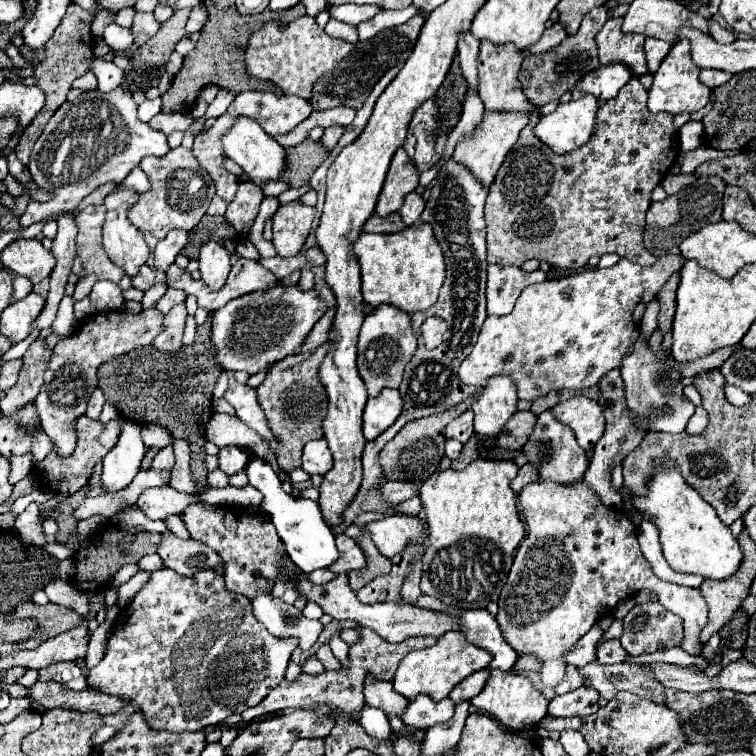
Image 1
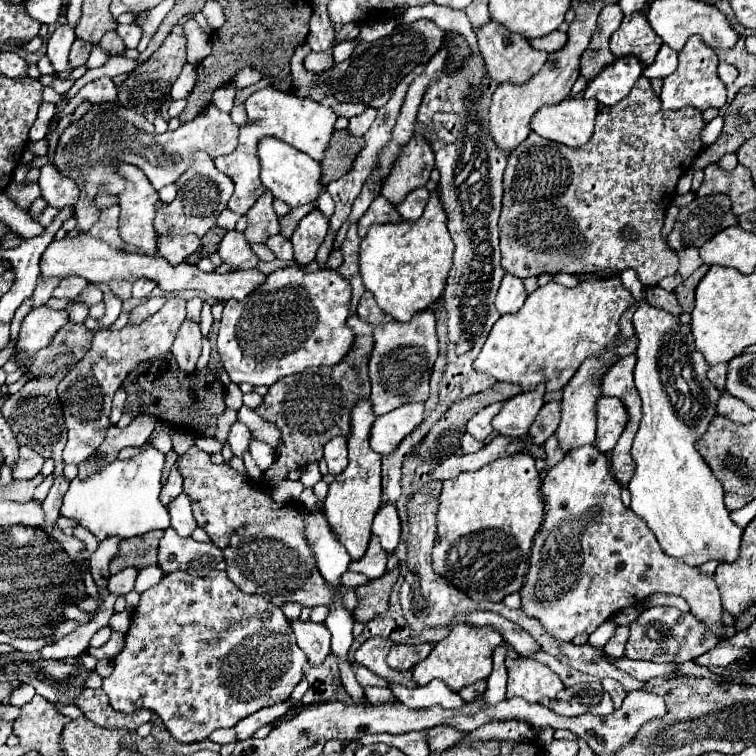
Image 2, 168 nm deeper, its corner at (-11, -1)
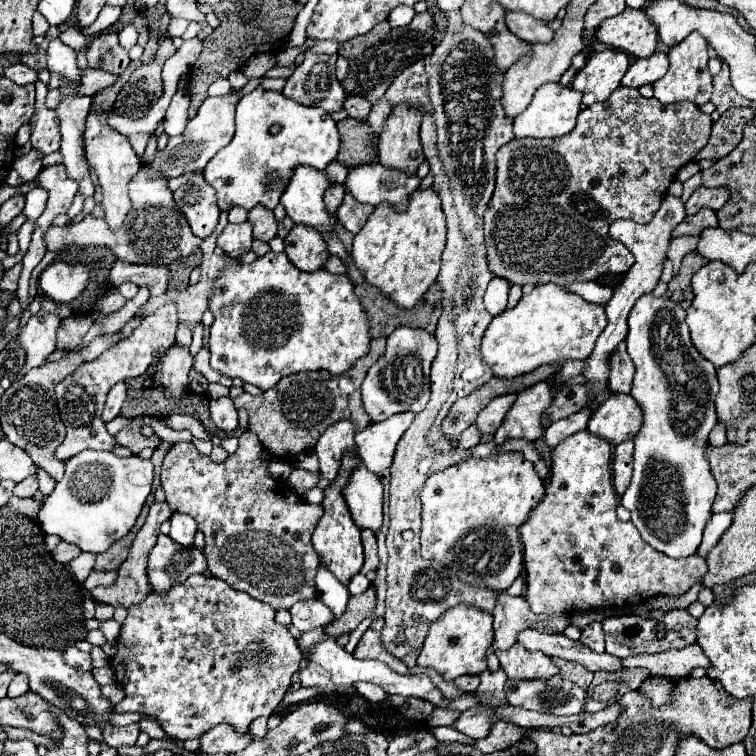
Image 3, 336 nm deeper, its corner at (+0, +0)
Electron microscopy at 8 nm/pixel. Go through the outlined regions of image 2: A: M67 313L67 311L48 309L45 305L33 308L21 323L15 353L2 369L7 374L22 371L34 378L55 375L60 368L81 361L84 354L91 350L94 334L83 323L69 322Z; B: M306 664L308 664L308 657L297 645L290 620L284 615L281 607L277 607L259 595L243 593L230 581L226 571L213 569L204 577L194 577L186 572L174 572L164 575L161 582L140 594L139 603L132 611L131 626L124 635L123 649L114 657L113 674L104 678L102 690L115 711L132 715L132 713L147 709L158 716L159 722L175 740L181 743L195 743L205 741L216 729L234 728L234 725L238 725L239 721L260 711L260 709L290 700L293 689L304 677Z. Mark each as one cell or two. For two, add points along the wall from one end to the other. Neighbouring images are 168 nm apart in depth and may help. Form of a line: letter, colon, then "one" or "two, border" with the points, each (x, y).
A: two, border (68, 322), (54, 335), (46, 346), (33, 356), (29, 372)
B: one

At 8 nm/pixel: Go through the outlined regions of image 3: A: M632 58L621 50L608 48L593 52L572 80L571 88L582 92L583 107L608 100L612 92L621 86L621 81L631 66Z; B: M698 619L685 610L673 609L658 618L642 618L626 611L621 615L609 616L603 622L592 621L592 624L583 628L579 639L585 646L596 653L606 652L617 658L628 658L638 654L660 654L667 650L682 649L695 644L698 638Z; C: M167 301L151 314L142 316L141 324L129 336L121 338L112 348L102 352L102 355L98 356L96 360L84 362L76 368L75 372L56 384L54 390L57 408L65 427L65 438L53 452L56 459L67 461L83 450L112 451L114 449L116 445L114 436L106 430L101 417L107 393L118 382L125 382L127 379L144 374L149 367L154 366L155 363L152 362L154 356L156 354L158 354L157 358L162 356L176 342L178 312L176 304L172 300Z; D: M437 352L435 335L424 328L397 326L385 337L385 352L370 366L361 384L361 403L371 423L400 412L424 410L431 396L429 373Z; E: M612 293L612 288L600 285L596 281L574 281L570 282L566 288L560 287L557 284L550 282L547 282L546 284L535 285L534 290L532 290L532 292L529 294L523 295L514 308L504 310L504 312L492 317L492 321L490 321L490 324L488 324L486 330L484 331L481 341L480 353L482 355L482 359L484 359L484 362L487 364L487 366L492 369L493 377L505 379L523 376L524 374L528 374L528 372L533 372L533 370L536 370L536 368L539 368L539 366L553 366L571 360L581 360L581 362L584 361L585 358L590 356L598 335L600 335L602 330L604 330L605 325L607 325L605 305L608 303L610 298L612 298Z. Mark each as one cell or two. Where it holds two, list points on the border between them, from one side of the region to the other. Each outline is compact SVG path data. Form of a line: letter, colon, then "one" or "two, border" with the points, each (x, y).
A: one
B: two, border (601, 622), (604, 637), (605, 651)
C: one
D: one
E: two, border (566, 289), (578, 293), (588, 301), (605, 304)

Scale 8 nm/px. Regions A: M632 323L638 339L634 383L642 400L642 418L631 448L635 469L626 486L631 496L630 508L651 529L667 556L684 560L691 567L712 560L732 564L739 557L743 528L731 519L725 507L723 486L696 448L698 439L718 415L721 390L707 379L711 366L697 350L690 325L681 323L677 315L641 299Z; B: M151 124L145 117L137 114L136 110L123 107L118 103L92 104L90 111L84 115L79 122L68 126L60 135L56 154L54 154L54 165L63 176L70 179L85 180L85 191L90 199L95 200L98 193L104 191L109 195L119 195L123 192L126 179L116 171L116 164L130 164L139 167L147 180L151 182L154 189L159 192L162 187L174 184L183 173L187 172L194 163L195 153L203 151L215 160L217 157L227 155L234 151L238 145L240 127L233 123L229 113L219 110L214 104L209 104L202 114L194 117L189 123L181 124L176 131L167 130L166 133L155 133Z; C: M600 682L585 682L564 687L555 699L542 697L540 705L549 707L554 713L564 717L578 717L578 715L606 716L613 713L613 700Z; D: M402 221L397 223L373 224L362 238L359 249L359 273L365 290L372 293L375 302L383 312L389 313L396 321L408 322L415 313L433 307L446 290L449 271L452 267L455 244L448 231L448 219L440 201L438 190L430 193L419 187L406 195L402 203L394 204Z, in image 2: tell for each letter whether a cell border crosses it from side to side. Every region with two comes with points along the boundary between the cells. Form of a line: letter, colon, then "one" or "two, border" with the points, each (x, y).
A: one
B: one
C: one
D: two, border (430, 193), (422, 213), (415, 220), (402, 220)

